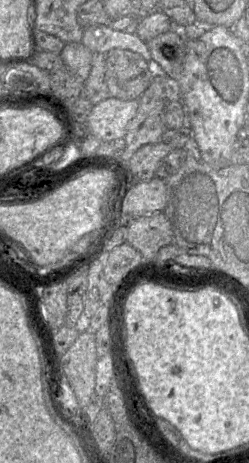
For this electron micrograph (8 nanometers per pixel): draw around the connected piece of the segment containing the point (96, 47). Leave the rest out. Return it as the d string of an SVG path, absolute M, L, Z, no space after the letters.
M104 24L92 25L84 29L81 43L93 53L107 53L111 49L127 49L151 61L147 43L136 33L117 31Z

